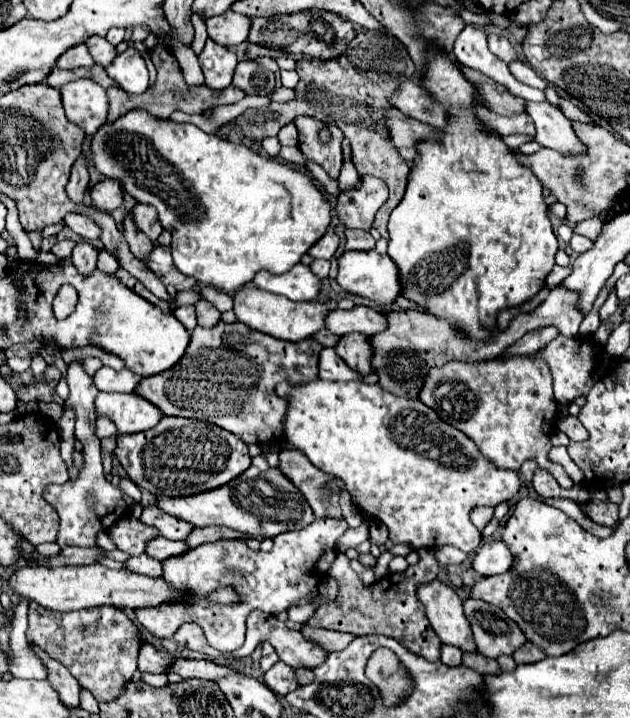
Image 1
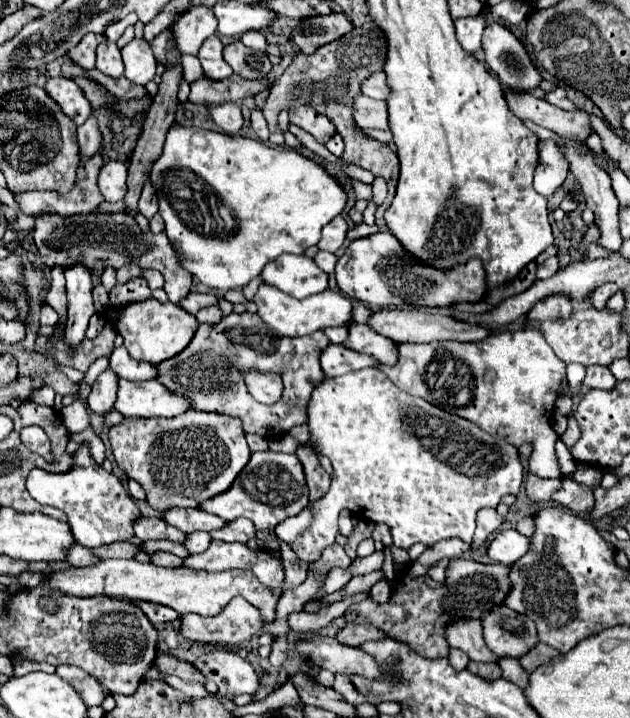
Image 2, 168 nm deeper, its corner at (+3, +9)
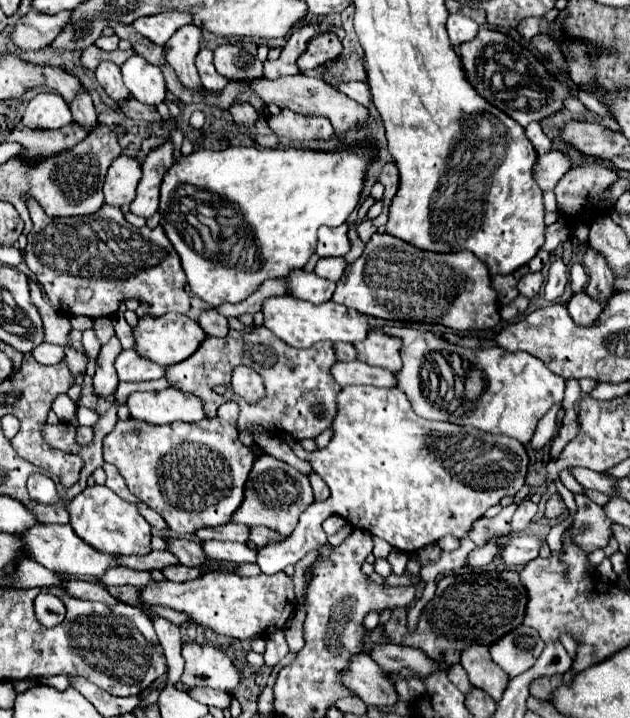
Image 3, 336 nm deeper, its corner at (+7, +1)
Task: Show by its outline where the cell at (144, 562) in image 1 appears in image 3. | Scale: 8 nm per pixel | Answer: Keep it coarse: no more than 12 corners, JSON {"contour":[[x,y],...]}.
{"contour":[[183,564],[167,566],[163,570],[171,582],[187,582],[201,578],[199,568]]}

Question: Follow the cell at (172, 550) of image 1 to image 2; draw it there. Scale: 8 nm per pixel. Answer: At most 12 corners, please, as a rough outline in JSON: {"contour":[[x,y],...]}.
{"contour":[[207,532],[187,534],[183,546],[189,554],[205,552],[211,536]]}

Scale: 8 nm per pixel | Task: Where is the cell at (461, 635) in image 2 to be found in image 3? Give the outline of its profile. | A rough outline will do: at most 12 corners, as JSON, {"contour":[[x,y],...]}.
{"contour":[[469,646],[461,654],[469,682],[495,702],[509,676],[493,664],[489,648]]}

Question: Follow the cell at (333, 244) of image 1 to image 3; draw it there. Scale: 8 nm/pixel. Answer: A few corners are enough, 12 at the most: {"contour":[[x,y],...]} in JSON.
{"contour":[[347,224],[319,228],[317,256],[345,256]]}

